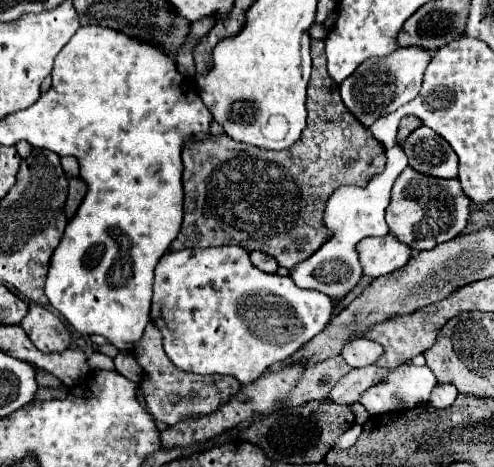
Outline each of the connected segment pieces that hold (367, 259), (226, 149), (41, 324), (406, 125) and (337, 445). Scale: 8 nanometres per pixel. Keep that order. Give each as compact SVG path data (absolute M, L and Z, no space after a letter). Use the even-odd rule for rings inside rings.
M392 234L382 238L364 238L356 246L362 270L370 278L378 278L402 268L410 260L410 248L398 242Z
M312 42L312 78L308 84L308 124L300 136L300 140L288 150L270 152L264 148L254 148L248 144L240 144L232 140L228 134L222 136L206 136L204 140L188 138L182 150L184 162L184 222L180 234L172 242L172 250L182 248L208 248L208 246L224 246L238 244L246 250L260 250L278 260L284 268L294 268L298 262L312 256L320 244L326 242L328 230L322 224L322 212L328 196L342 184L366 186L368 180L384 170L386 154L384 146L376 142L372 132L368 130L366 144L366 128L346 110L340 98L340 86L326 72L326 54L324 42Z
M34 302L30 304L28 314L20 322L20 326L26 330L26 334L36 344L36 348L44 352L66 350L72 342L64 322L54 312Z
M404 116L402 122L400 122L400 128L398 128L398 142L402 144L406 140L406 136L410 132L414 132L418 126L422 126L420 118L416 118L416 116Z
M360 424L352 426L350 430L346 430L346 432L344 432L336 442L334 442L332 450L344 450L344 448L350 448L358 436L360 436Z

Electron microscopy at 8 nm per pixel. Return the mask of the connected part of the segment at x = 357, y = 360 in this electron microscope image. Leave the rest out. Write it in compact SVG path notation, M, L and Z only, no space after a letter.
M356 338L350 340L344 348L342 348L342 358L352 366L352 368L362 368L368 364L374 364L376 358L382 354L382 346L366 340L366 338Z

